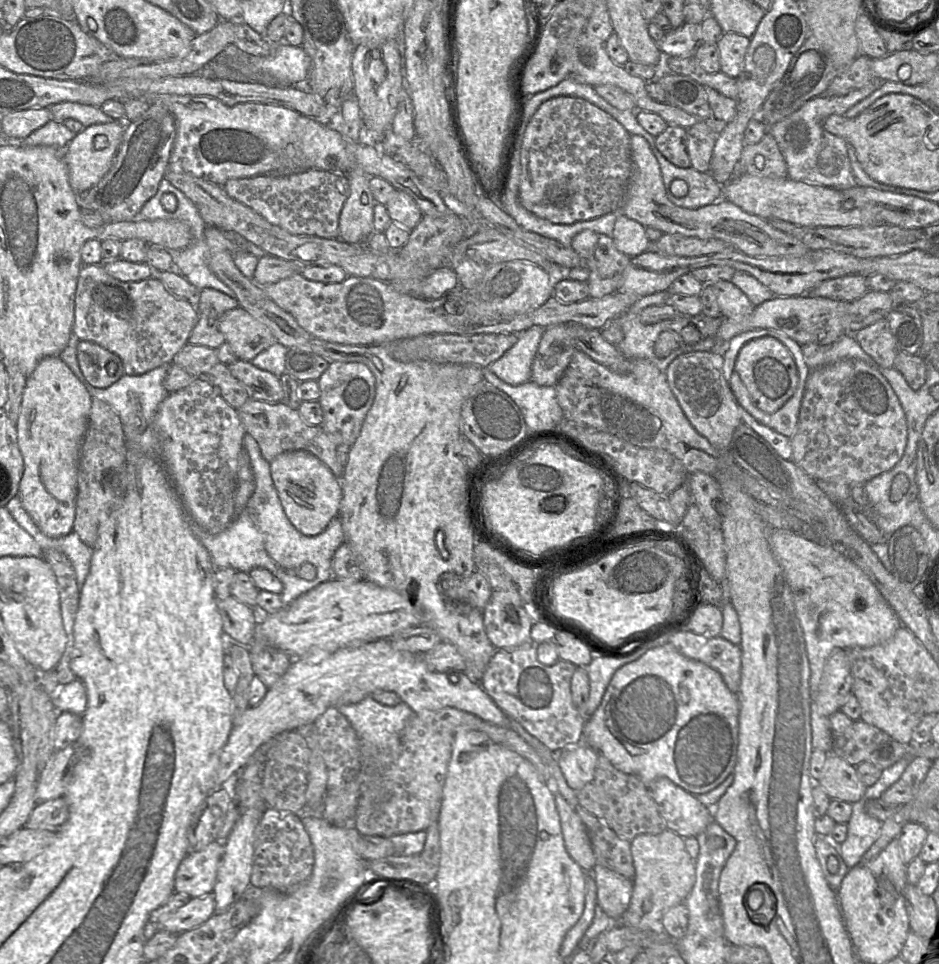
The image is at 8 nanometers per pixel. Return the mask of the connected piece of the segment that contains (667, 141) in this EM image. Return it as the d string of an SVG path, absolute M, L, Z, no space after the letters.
M668 125L665 130L655 137L658 152L669 162L679 168L691 166L687 153L686 129L677 125Z

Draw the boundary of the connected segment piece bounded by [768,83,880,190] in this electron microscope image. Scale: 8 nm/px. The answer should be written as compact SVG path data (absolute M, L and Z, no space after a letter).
M868 83L861 89L843 96L821 95L805 102L799 109L768 128L777 142L787 166L787 177L810 184L837 190L857 187L848 155L848 143L839 136L827 132L823 121L830 115L844 115L852 106L868 97L880 86Z

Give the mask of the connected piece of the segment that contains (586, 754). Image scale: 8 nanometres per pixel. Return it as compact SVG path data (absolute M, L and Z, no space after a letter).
M583 743L556 752L558 764L568 786L579 791L593 779L598 752Z

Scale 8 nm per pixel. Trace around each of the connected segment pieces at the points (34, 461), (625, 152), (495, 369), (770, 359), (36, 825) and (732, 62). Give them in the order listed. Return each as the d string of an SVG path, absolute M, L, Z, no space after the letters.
M58 356L42 358L27 376L15 424L24 462L17 495L38 528L51 538L73 531L80 449L91 404L84 382Z
M558 96L545 101L521 137L521 204L557 224L620 211L633 172L630 136L619 122L585 99Z
M533 326L519 334L516 344L492 363L489 370L513 386L529 381L532 363L544 332L544 327Z
M764 336L745 344L735 362L735 371L746 387L753 404L762 412L772 414L793 396L798 385L798 371L788 348L779 340Z
M65 796L38 802L26 825L31 829L53 830L60 828L69 817L69 808Z
M724 32L721 35L716 45L719 50L719 64L722 73L733 78L739 76L743 69L750 39L734 32Z

